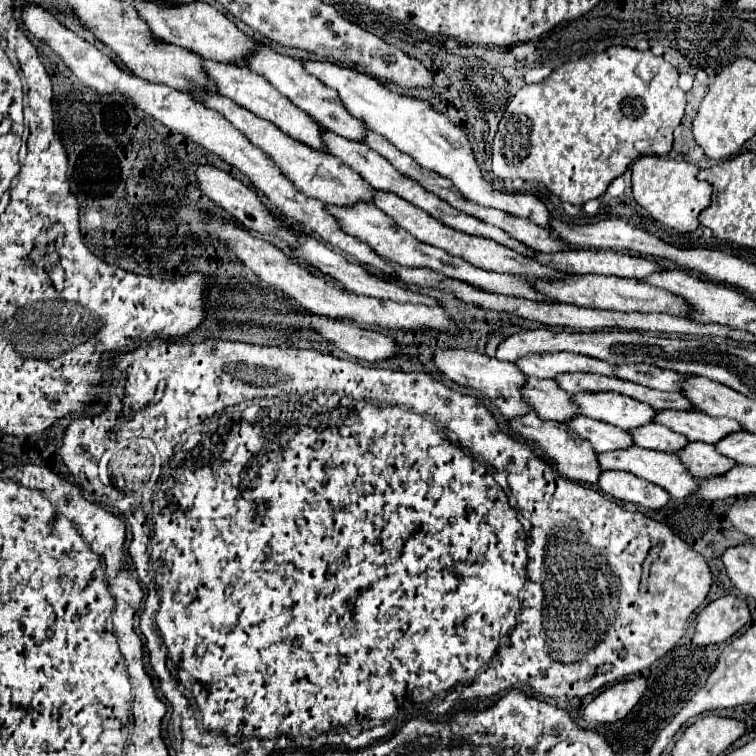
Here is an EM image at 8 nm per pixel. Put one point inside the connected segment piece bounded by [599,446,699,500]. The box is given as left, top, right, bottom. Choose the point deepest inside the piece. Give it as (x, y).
(666, 470)

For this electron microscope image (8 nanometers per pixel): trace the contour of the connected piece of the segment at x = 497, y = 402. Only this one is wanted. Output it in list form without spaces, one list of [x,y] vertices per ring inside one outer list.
[[[453,348],[437,352],[433,360],[435,360],[435,366],[437,366],[447,378],[451,378],[453,382],[483,392],[483,394],[491,400],[491,404],[501,410],[501,414],[503,414],[505,418],[525,416],[525,414],[529,414],[529,412],[533,410],[533,408],[523,400],[523,394],[521,394],[521,388],[525,386],[527,376],[525,376],[513,362],[501,362],[501,360],[489,358],[489,356],[485,356],[485,354],[477,354],[477,352],[471,352],[471,350],[453,350]]]

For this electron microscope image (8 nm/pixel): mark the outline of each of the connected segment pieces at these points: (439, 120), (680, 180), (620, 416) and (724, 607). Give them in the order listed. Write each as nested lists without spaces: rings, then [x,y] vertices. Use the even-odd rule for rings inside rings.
[[[305,62],[303,66],[305,70],[309,70],[309,74],[317,76],[323,84],[327,84],[329,88],[341,94],[341,100],[345,102],[345,108],[349,110],[349,114],[357,114],[357,118],[365,118],[365,122],[369,122],[369,130],[389,138],[401,152],[417,160],[417,164],[455,182],[457,190],[465,194],[465,198],[469,198],[471,202],[479,206],[497,208],[507,214],[527,218],[539,226],[549,228],[549,212],[537,196],[503,194],[483,180],[479,164],[475,162],[475,154],[467,140],[467,134],[459,126],[455,126],[445,114],[437,112],[429,102],[403,96],[395,90],[389,90],[373,76],[335,66],[331,62]]]
[[[641,156],[631,168],[631,188],[635,202],[645,208],[661,224],[675,228],[677,232],[695,232],[699,222],[697,216],[711,204],[709,182],[699,182],[699,168],[685,160],[673,160],[665,156]]]
[[[617,392],[577,394],[573,396],[573,400],[581,406],[581,414],[615,426],[623,426],[625,430],[635,430],[649,424],[657,414],[649,404],[633,400],[629,396],[621,396]]]
[[[733,594],[723,596],[711,604],[707,604],[697,622],[697,630],[693,642],[697,646],[705,644],[721,644],[735,636],[747,622],[751,620],[749,604],[743,598]]]

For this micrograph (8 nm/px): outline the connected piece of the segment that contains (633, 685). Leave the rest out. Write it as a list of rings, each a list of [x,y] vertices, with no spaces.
[[[633,678],[605,688],[583,710],[585,722],[589,726],[595,726],[595,724],[607,724],[625,718],[639,702],[645,688],[647,688],[647,678]]]

